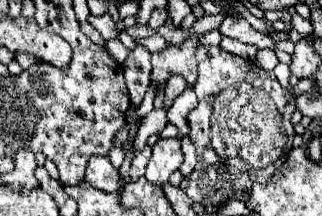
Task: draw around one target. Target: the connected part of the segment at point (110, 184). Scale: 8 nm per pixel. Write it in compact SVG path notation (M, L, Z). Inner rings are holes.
M93 156L85 170L85 180L103 192L117 194L117 168L109 162L109 156Z

